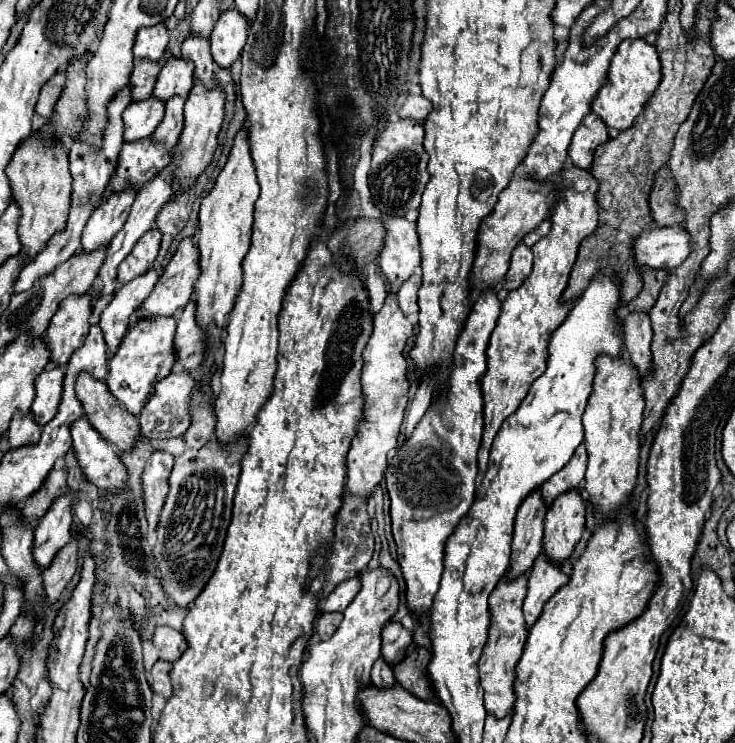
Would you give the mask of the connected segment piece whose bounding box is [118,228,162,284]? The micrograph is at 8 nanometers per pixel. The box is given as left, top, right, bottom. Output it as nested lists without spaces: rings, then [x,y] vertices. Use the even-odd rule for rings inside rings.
[[[154,228],[154,230],[148,230],[136,242],[136,248],[132,248],[132,252],[120,262],[120,268],[118,268],[118,282],[120,284],[130,282],[132,278],[144,274],[152,266],[152,262],[158,256],[158,250],[160,250],[160,238],[162,238],[160,230]]]

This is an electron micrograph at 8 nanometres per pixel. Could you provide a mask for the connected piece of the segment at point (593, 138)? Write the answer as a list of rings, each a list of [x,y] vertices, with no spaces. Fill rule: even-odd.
[[[588,114],[584,118],[584,124],[574,132],[572,144],[570,144],[570,160],[578,168],[590,168],[594,150],[608,140],[608,126],[596,116]]]

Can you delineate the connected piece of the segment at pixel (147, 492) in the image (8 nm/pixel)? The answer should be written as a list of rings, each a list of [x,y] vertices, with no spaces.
[[[156,452],[142,474],[144,484],[144,504],[146,504],[146,520],[150,532],[156,532],[160,522],[160,512],[164,506],[164,500],[168,496],[168,478],[174,468],[174,456],[170,452]]]

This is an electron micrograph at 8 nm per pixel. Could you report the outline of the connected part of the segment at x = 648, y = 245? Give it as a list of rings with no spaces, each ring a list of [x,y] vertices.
[[[684,226],[650,228],[636,238],[634,256],[640,266],[676,270],[692,252],[692,238]]]

